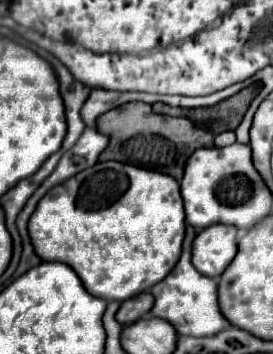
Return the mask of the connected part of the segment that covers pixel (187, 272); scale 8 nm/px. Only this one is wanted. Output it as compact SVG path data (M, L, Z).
M182 251L182 257L178 265L172 269L172 273L162 279L158 285L150 289L150 293L156 297L156 303L152 307L154 317L162 317L170 321L178 335L192 335L192 337L206 337L220 333L230 325L226 317L220 313L218 305L218 283L202 273L198 273L190 261L190 251Z

